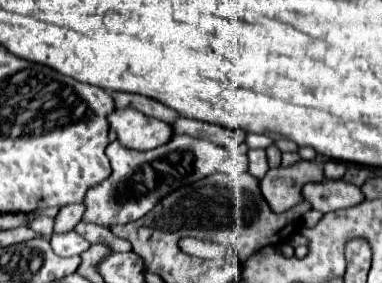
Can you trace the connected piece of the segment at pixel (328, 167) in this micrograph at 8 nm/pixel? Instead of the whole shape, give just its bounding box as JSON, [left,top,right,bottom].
[324,161,346,179]

